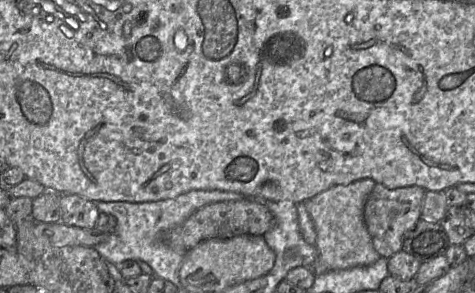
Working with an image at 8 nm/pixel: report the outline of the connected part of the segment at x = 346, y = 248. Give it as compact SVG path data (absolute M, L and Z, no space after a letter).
M365 178L348 185L335 185L305 202L315 227L318 259L328 270L369 266L381 258L364 221L364 206L375 183Z

